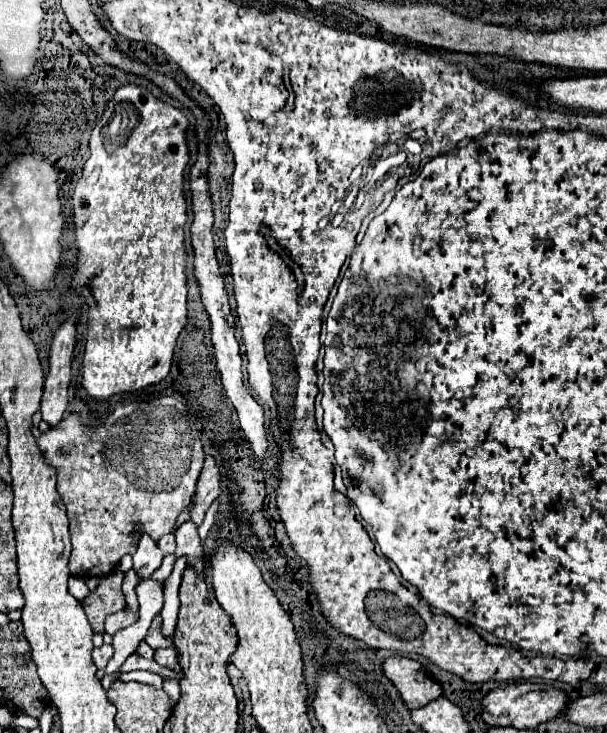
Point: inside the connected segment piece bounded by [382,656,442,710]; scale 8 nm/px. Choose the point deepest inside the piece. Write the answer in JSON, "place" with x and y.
{"place":[416,687]}

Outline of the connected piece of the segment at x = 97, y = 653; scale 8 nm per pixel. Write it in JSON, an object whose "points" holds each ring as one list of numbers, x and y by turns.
{"points":[[102,644,100,648,94,648,92,658,94,658,94,664,98,668,104,668,108,664,108,660,112,658,112,646,110,644]]}

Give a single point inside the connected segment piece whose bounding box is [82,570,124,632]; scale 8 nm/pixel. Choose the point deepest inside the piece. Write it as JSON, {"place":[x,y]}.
{"place":[108,597]}

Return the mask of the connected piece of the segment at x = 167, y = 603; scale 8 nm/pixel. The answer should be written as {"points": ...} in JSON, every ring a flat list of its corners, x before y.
{"points":[[186,558,177,559,170,576,164,582,164,605,160,613,162,617,162,634,166,634,170,638,172,638,172,632,176,628,178,619,180,607,179,587,182,573,187,566,186,562]]}

